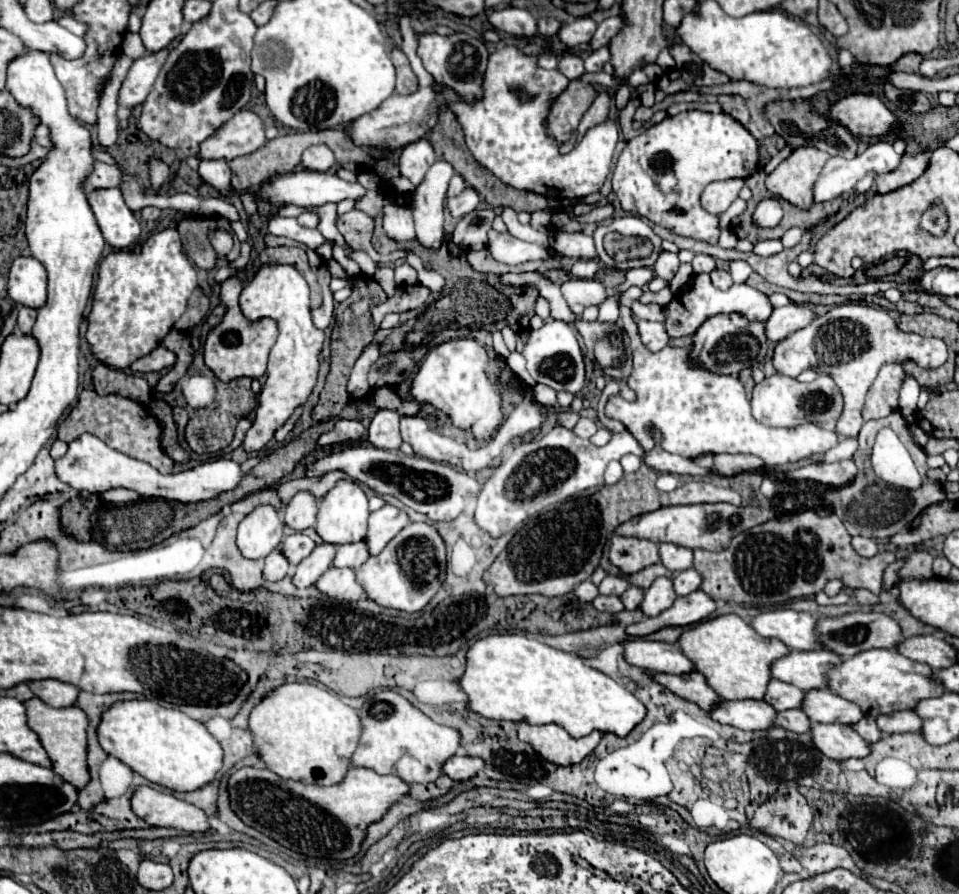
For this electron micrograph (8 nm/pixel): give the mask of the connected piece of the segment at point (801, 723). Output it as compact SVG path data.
M788 709L788 711L780 711L776 717L776 725L794 731L794 733L810 733L810 719L804 711L800 709Z

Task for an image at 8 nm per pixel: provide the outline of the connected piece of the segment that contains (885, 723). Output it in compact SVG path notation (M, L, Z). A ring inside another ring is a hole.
M896 711L890 715L878 717L878 727L892 735L892 733L920 733L922 731L922 719L916 715L916 711Z

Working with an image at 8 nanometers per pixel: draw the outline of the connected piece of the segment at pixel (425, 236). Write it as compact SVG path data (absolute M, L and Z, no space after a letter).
M436 161L426 179L412 193L416 239L426 249L440 249L444 241L444 199L454 169L446 161Z

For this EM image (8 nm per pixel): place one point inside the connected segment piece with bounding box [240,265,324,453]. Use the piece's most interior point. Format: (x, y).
(278, 291)

